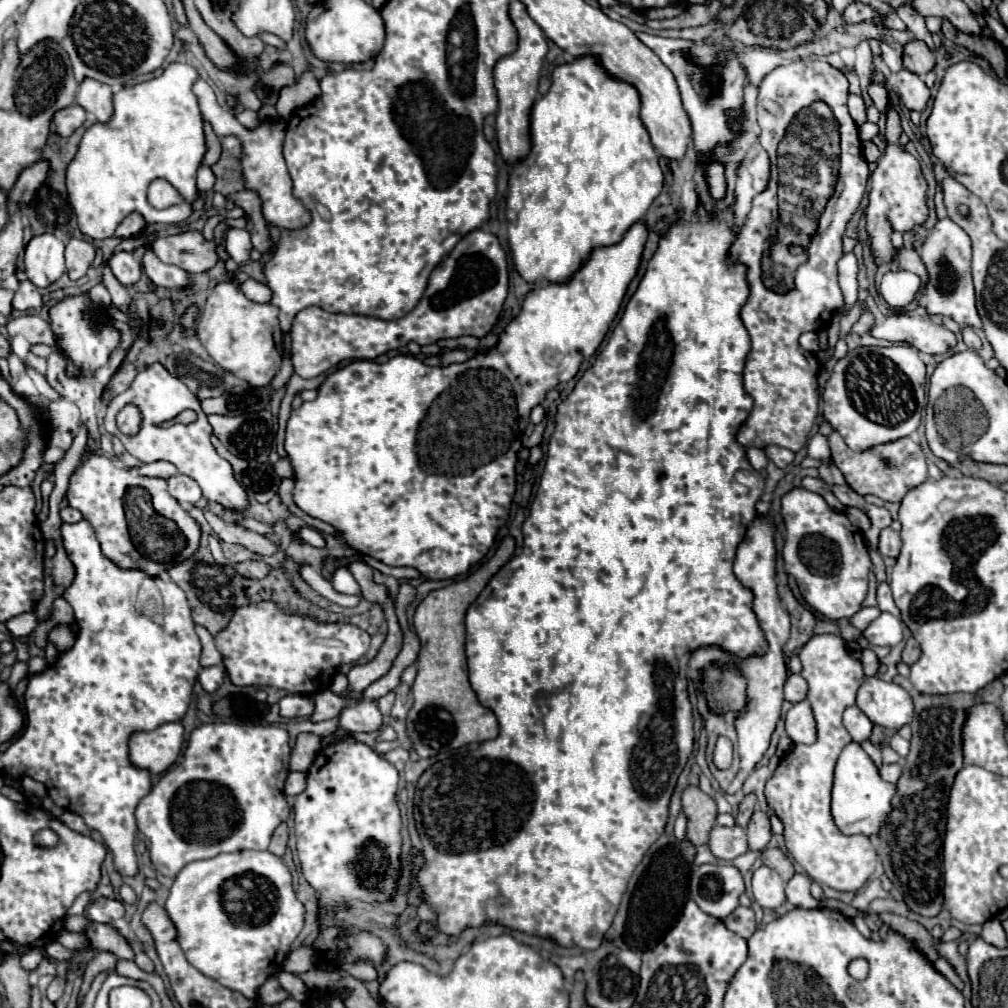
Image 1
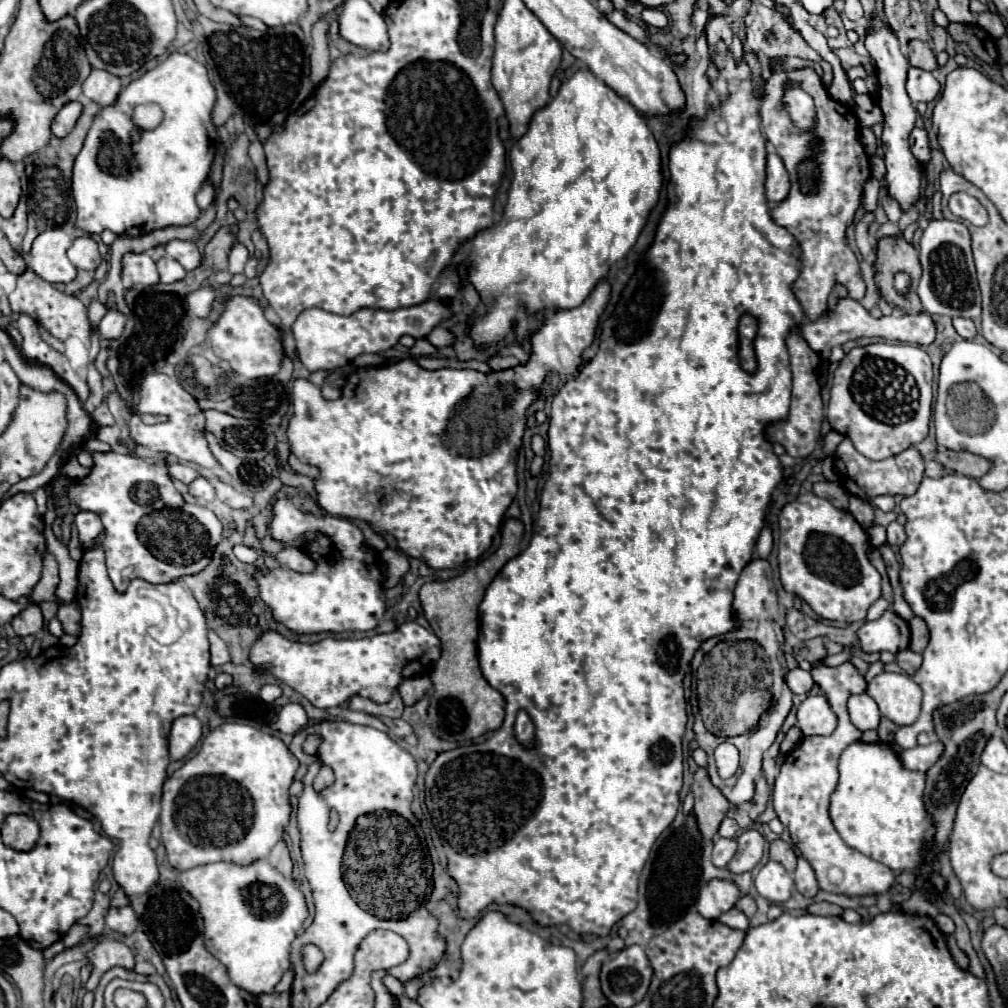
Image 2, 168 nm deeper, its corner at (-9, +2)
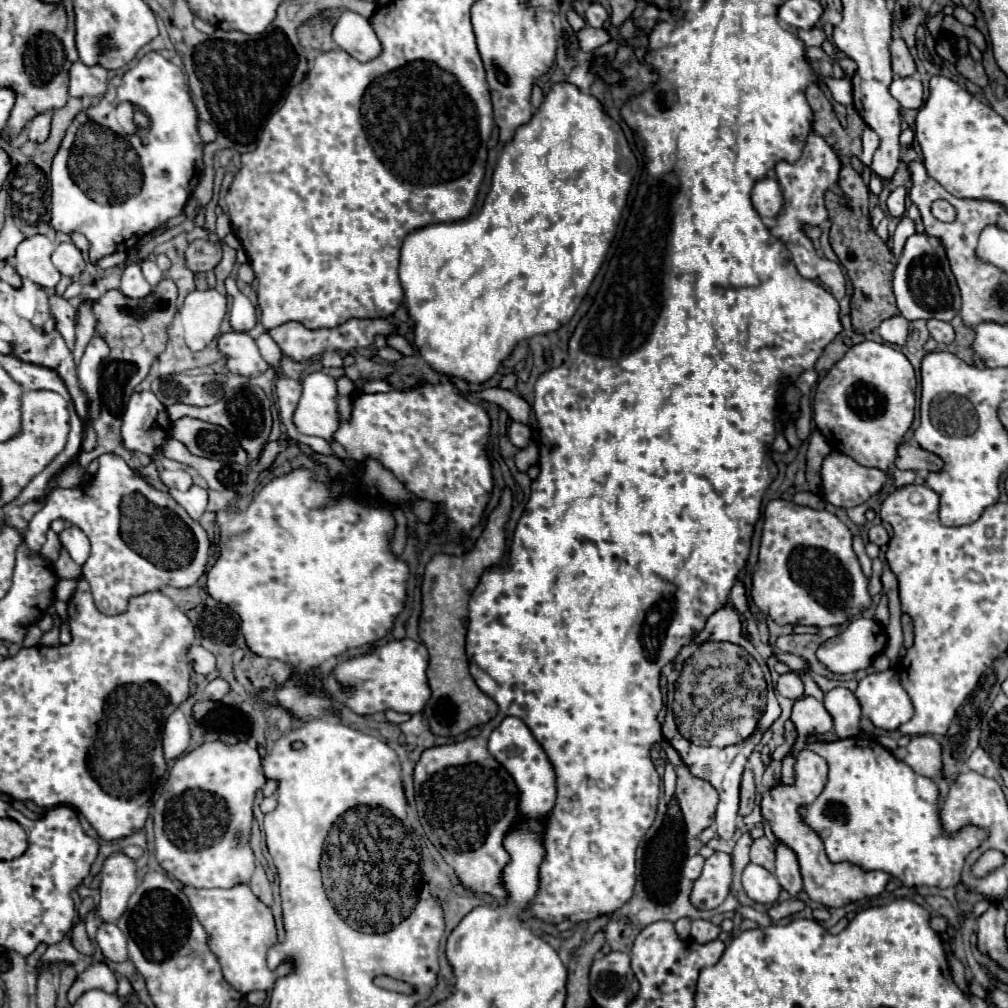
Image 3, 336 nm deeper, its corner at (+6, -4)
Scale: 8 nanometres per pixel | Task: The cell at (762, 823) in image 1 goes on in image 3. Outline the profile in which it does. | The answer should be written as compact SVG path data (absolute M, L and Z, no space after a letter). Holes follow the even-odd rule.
M714 852L702 868L700 878L694 882L690 902L698 910L718 908L730 892L732 884L732 858L724 852Z

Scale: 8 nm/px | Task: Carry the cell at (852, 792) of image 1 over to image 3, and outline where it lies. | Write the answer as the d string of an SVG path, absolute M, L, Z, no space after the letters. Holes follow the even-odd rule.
M854 736L854 738L846 738L846 740L836 740L836 742L794 742L794 746L790 748L790 752L782 758L782 778L780 782L782 784L792 784L794 780L794 756L800 752L800 750L812 750L812 752L820 752L820 756L824 756L828 760L828 766L830 766L830 774L828 774L828 782L822 790L822 794L810 804L810 806L802 806L798 810L800 814L800 820L810 826L822 840L824 844L824 850L826 850L826 856L830 862L850 862L850 864L856 864L860 866L862 870L884 870L896 878L902 880L902 884L906 886L938 886L938 888L950 888L950 886L956 886L960 882L960 872L962 872L962 866L964 866L964 860L966 856L976 850L986 838L988 838L988 832L980 826L964 826L960 828L956 834L952 836L946 836L944 828L942 828L942 822L940 822L940 810L938 810L938 800L940 800L940 792L938 792L938 786L934 780L930 778L924 778L920 774L916 774L906 762L898 760L890 750L886 750L878 740L868 740L868 738L862 738L862 736Z

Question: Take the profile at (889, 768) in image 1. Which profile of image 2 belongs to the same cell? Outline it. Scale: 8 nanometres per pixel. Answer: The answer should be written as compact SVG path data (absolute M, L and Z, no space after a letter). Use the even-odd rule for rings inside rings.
M935 740L929 746L917 746L917 748L911 748L911 750L903 750L901 762L907 770L927 772L937 762L941 752L943 752L943 744Z

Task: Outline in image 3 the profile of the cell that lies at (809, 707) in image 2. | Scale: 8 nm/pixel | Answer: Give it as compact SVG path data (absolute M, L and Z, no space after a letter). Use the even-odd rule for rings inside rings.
M804 696L794 704L792 722L796 724L800 740L806 738L812 732L824 734L824 732L834 730L832 716L824 708L824 704L820 700L816 700L816 698L810 698L810 696Z

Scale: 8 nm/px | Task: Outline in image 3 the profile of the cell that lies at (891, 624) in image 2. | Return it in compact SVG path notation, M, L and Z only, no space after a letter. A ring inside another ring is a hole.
M856 618L842 634L826 640L816 650L816 658L834 674L850 674L868 668L884 648L884 628L876 620Z

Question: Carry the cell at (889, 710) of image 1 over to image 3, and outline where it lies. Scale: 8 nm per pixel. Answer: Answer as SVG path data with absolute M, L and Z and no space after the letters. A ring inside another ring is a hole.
M894 668L862 678L856 688L856 698L862 706L862 714L880 730L898 730L914 716L912 700L902 688Z

